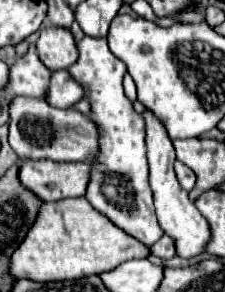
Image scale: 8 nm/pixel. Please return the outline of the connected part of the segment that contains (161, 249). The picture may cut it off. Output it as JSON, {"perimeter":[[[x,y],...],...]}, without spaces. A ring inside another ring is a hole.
{"perimeter":[[[162,236],[162,238],[150,248],[150,254],[158,256],[158,258],[162,258],[162,260],[170,260],[170,258],[176,254],[176,250],[174,250],[172,240],[170,240],[168,236]]]}

